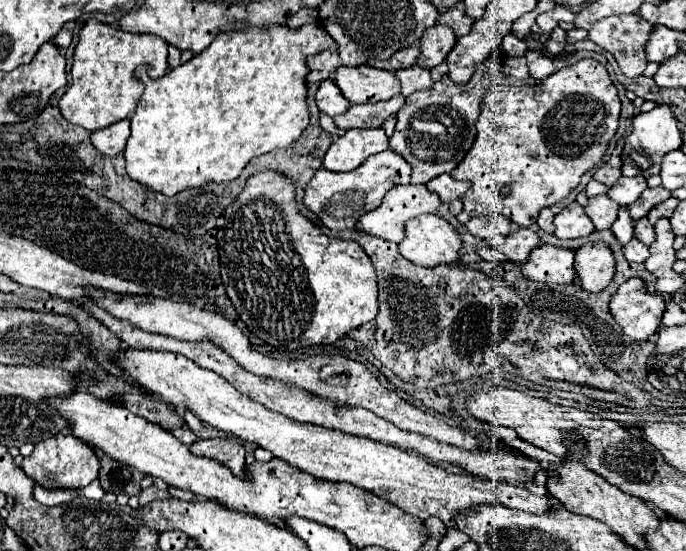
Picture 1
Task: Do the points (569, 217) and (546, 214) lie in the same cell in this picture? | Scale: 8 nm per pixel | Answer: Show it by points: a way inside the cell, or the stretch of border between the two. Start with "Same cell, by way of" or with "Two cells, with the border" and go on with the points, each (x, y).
Two cells, with the border (553, 234), (553, 219), (555, 218), (556, 211)

